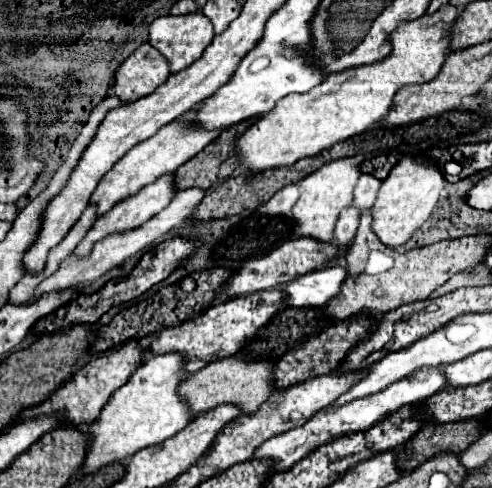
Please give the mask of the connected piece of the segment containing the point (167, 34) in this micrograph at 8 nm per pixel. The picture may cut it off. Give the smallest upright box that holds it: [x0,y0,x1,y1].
[150,13,214,73]

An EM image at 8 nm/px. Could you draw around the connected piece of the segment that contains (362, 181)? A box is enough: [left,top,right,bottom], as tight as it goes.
[354,173,380,211]

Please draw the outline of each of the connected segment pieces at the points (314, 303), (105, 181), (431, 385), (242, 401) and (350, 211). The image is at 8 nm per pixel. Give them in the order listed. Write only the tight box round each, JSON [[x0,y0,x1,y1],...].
[[284,265,346,307],[90,107,222,215],[254,365,446,471],[180,355,274,415],[334,205,358,247]]

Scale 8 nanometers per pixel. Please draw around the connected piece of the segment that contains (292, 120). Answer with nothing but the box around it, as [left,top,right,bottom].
[238,5,458,171]

